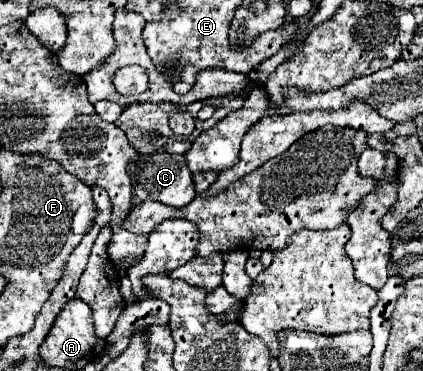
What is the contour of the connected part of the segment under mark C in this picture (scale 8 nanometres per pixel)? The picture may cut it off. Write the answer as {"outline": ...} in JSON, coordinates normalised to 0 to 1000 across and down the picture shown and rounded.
{"outline":[[[364,410],[364,415],[350,415],[350,420],[331,420],[331,437],[317,447],[317,464],[312,464],[312,491],[317,491],[317,523],[336,544],[340,539],[374,539],[383,550],[430,561],[463,528],[454,464],[444,458],[430,415]]]}

